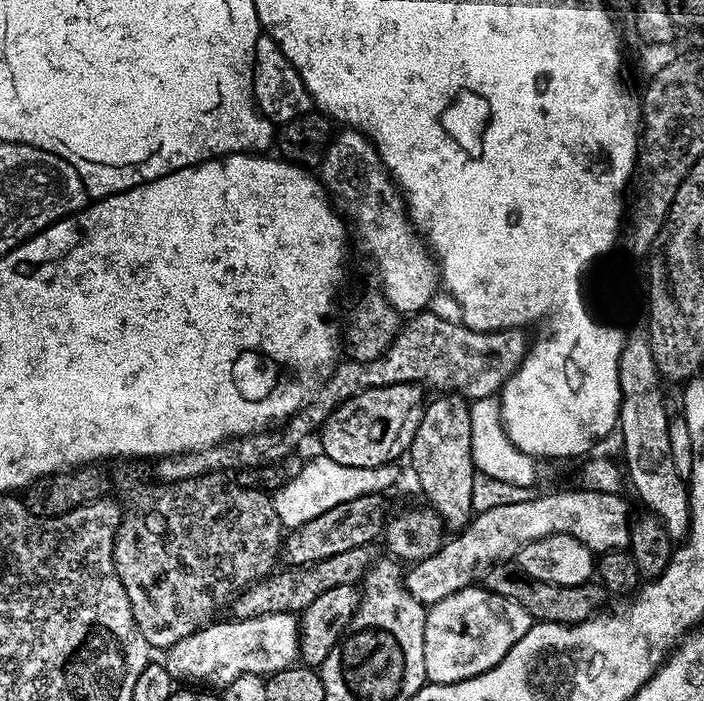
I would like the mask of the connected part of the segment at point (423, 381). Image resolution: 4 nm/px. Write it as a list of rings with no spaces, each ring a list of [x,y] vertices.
[[[425,310],[423,312],[418,312],[412,315],[409,315],[407,317],[408,320],[405,322],[404,325],[401,323],[399,325],[398,331],[393,335],[392,341],[390,342],[390,346],[387,350],[385,350],[382,355],[380,355],[378,358],[374,358],[370,362],[358,362],[357,360],[351,359],[351,358],[344,358],[337,363],[336,367],[332,370],[332,375],[329,379],[325,380],[320,391],[316,393],[315,396],[312,397],[311,400],[308,401],[307,404],[304,405],[303,408],[299,408],[296,413],[293,414],[293,416],[289,416],[286,423],[283,425],[284,428],[281,430],[281,432],[276,432],[277,430],[268,430],[265,431],[263,434],[253,434],[251,436],[242,436],[239,438],[229,438],[224,441],[223,444],[215,444],[214,446],[210,446],[209,448],[203,448],[200,452],[185,452],[181,455],[174,456],[171,458],[164,458],[159,461],[160,464],[156,468],[156,472],[161,481],[164,482],[171,482],[174,480],[193,480],[196,476],[206,476],[209,474],[228,474],[228,471],[231,470],[231,468],[256,468],[259,466],[260,463],[265,460],[266,463],[272,464],[275,462],[275,460],[280,460],[283,458],[283,456],[288,456],[291,454],[292,451],[295,450],[296,447],[299,446],[300,443],[303,442],[304,439],[307,438],[308,435],[319,433],[320,429],[323,428],[324,423],[326,422],[326,418],[330,418],[330,414],[332,411],[335,410],[335,408],[341,404],[342,402],[346,402],[350,398],[354,398],[356,395],[358,395],[360,392],[364,392],[367,388],[381,388],[382,386],[394,386],[395,384],[418,384],[423,386],[425,389],[435,390],[437,393],[443,394],[445,392],[456,392],[459,394],[459,396],[463,396],[465,400],[471,402],[473,400],[477,400],[478,398],[486,398],[487,396],[496,396],[497,393],[499,393],[500,389],[503,388],[505,382],[512,377],[518,369],[520,369],[520,364],[522,361],[524,361],[524,356],[528,352],[528,349],[530,347],[530,340],[529,337],[524,337],[524,334],[526,334],[524,328],[500,328],[496,332],[475,332],[473,328],[467,328],[466,325],[462,322],[457,322],[455,319],[452,320],[443,320],[440,316],[435,316],[434,313],[432,313],[432,310]]]

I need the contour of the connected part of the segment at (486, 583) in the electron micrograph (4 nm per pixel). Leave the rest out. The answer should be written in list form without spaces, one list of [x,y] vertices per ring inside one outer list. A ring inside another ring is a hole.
[[[505,562],[494,564],[482,577],[483,587],[494,594],[502,594],[502,598],[510,598],[510,602],[518,602],[522,610],[532,615],[533,621],[541,624],[580,624],[591,620],[601,611],[606,597],[606,589],[599,582],[589,582],[578,586],[558,586],[554,582],[542,582],[542,578],[530,578],[520,569],[519,563]]]

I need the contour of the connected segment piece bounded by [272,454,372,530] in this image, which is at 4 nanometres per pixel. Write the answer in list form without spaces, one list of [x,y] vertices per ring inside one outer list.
[[[323,454],[317,456],[317,460],[310,461],[293,480],[286,481],[272,496],[272,505],[285,529],[304,525],[310,522],[310,518],[318,518],[318,514],[342,502],[350,502],[350,498],[372,494],[372,472],[352,472],[354,466],[342,466]]]

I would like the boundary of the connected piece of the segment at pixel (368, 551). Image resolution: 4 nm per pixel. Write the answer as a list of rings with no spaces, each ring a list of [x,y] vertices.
[[[372,544],[354,546],[354,550],[346,550],[342,554],[322,558],[322,562],[288,566],[283,569],[285,572],[273,571],[272,575],[265,576],[257,584],[245,588],[236,597],[230,608],[230,612],[233,612],[231,615],[235,619],[242,620],[283,612],[303,614],[310,606],[310,602],[314,602],[314,598],[320,597],[326,590],[331,590],[334,586],[359,585],[377,559],[378,553],[374,549]]]

